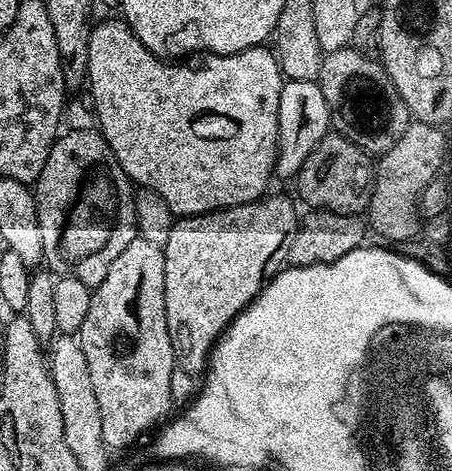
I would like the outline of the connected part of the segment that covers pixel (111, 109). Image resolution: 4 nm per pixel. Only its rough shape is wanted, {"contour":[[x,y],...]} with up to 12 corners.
{"contour":[[90,33],[98,130],[173,216],[269,190],[267,46],[191,67]]}

